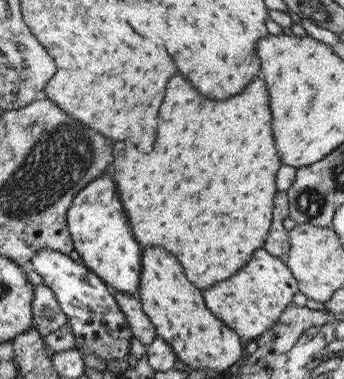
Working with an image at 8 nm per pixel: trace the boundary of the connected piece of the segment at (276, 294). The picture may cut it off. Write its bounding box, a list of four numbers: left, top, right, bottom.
[202,248,298,341]

